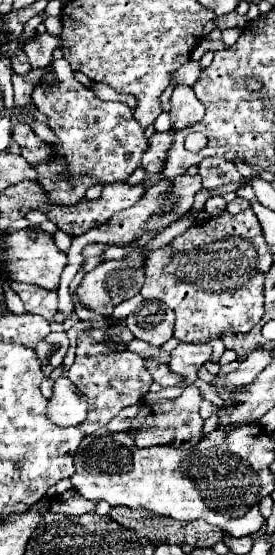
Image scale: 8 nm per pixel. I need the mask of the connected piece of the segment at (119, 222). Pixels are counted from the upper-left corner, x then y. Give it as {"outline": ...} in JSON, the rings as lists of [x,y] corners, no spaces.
{"outline":[[[196,174],[196,176],[178,176],[174,182],[172,182],[172,188],[168,184],[168,190],[166,190],[166,184],[160,182],[160,184],[154,184],[150,186],[144,196],[128,210],[122,210],[118,214],[114,214],[108,222],[104,222],[104,238],[106,238],[106,244],[118,244],[118,246],[124,246],[124,244],[130,244],[132,240],[138,240],[146,230],[152,230],[152,228],[166,228],[168,224],[172,224],[174,220],[178,220],[184,212],[188,212],[192,208],[192,202],[194,202],[194,196],[202,190],[202,178]]]}

